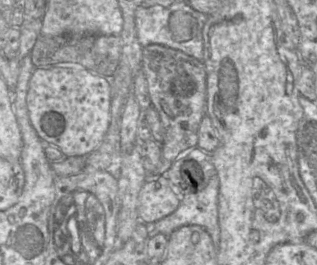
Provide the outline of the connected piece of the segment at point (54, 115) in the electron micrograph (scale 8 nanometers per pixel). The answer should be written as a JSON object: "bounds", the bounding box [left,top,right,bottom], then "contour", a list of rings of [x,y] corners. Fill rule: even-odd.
{"bounds":[26,63,111,156],"contour":[[[73,63],[36,67],[26,96],[30,123],[38,137],[58,147],[64,156],[87,156],[101,144],[110,125],[111,101],[109,79]]]}

